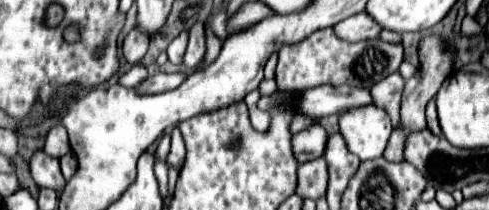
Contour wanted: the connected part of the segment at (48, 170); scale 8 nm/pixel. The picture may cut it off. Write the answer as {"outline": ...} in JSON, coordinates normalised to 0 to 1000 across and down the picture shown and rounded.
{"outline":[[[80,719],[63,748],[63,833],[80,890],[100,890],[117,919],[125,919],[133,900],[133,852],[125,833],[121,767],[92,738],[88,719]]]}

